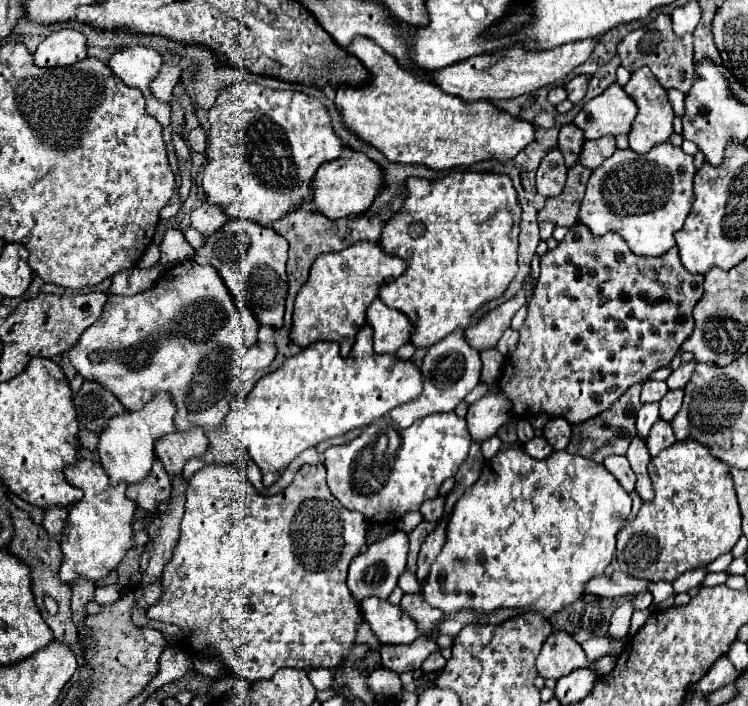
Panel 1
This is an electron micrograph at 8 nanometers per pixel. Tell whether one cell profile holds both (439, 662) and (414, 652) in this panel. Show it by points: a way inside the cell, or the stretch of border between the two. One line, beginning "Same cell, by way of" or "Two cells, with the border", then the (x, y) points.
Two cells, with the border (420, 669), (421, 665), (423, 664), (423, 661), (426, 661), (429, 658), (429, 655), (435, 654), (435, 651), (440, 650)

